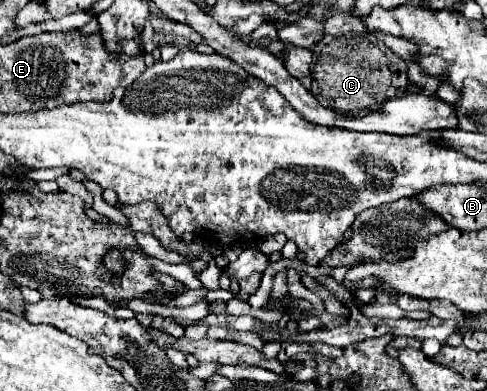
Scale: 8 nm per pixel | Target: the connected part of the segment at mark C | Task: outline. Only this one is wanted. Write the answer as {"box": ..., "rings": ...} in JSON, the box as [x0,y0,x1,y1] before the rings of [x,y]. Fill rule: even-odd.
{"box":[311,34,409,116],"rings":[[[343,34],[323,38],[313,48],[313,86],[311,92],[321,106],[343,116],[367,116],[379,110],[387,98],[403,98],[409,90],[407,64],[373,34]]]}

